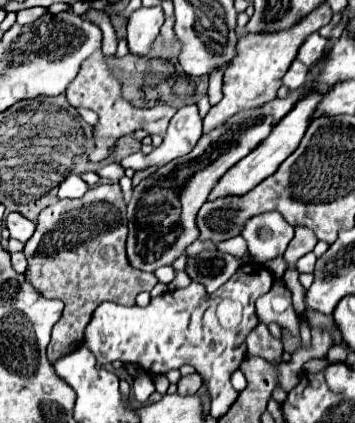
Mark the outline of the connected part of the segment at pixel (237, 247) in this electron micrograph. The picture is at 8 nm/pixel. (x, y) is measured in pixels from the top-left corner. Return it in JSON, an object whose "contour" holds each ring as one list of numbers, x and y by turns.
{"contour":[[237,235,237,237,229,239,229,241,221,241,221,243,217,243,217,249,219,249,219,251,233,253,233,255,243,255,245,249,247,249,247,243,245,243,245,239,243,239,241,235]]}

